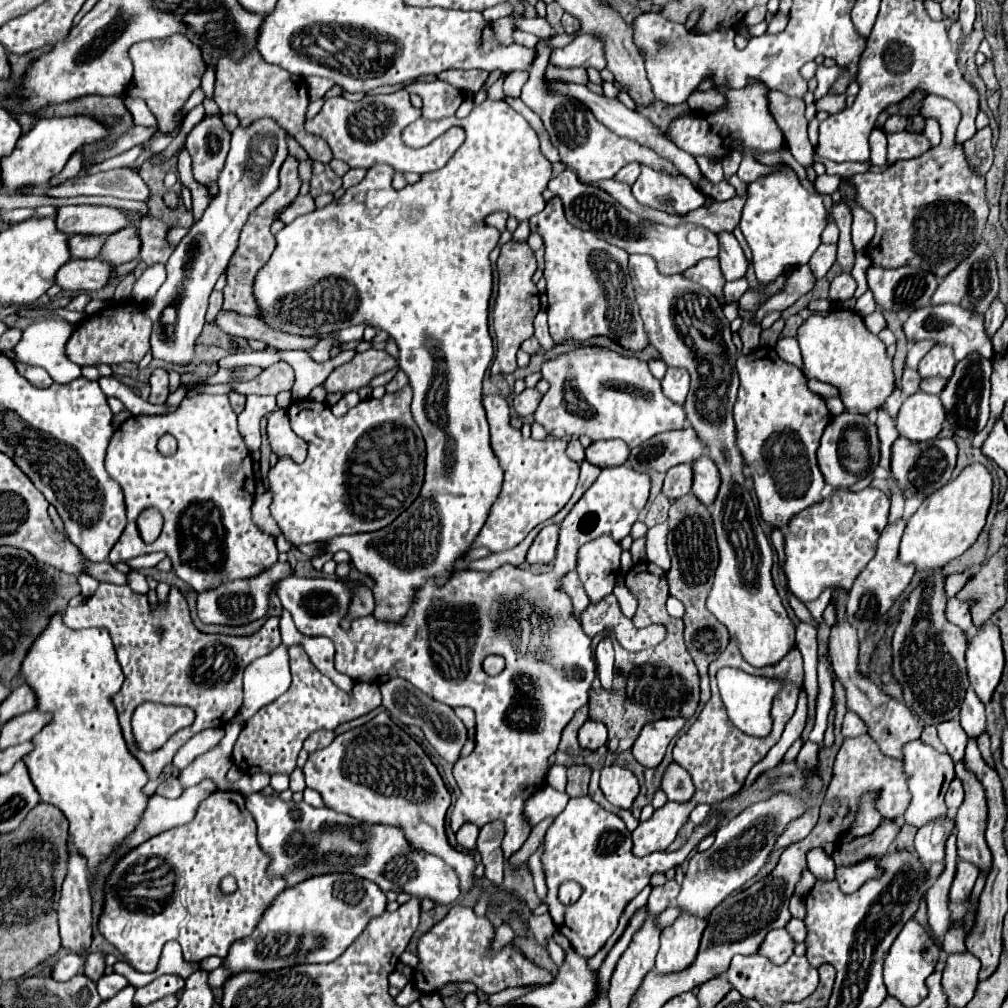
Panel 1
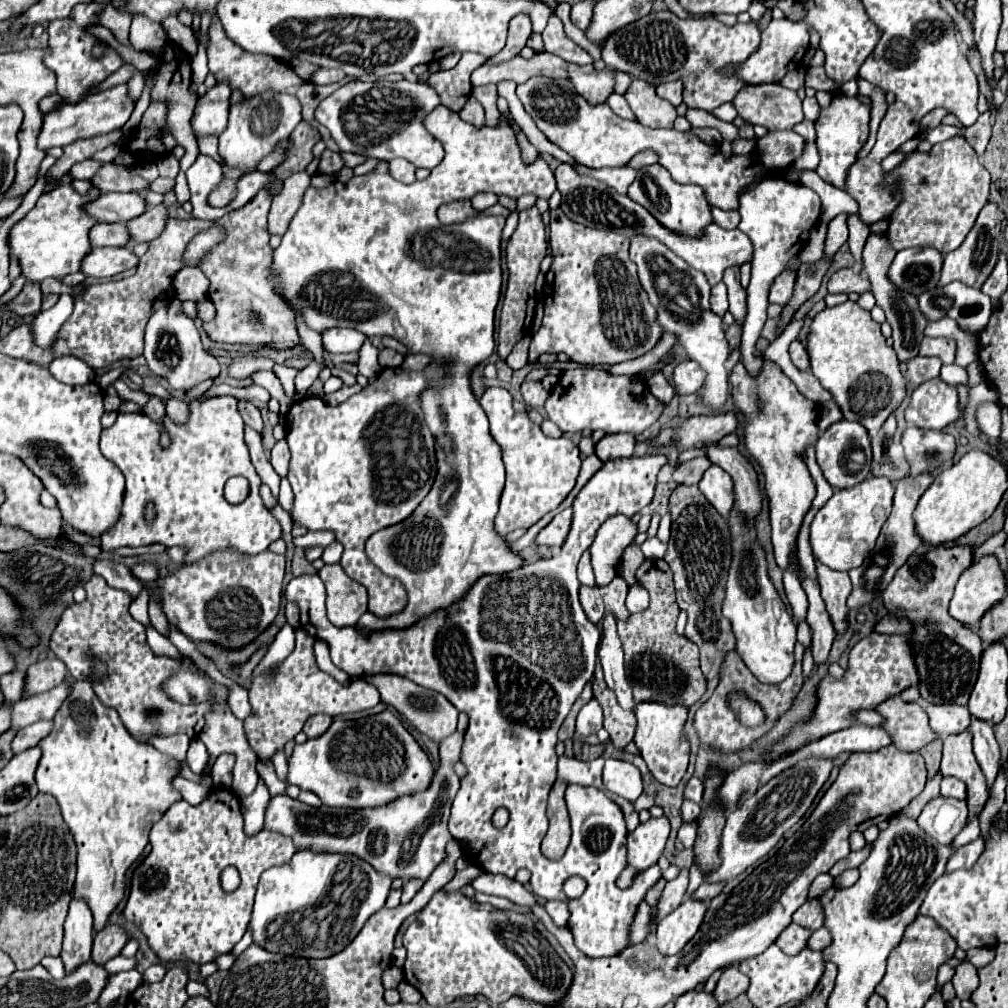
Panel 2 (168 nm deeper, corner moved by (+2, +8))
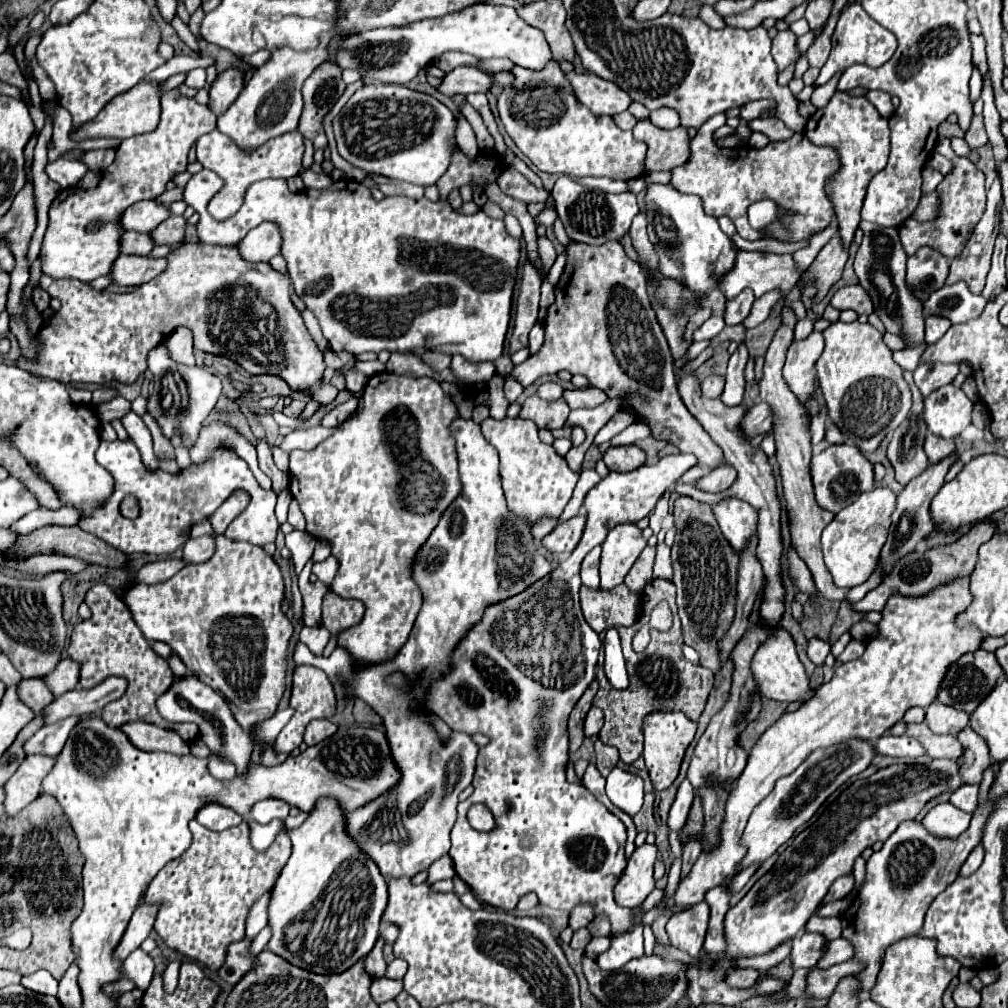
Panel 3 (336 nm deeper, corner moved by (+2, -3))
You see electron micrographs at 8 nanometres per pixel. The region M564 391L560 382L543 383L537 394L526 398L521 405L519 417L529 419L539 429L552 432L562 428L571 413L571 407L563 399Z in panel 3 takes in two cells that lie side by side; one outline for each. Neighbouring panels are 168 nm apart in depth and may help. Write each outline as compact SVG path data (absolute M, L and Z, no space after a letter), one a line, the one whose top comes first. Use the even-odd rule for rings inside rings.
M547 382L540 385L538 388L538 397L546 401L557 401L563 398L564 389L561 387L560 382Z
M538 394L526 398L521 405L519 417L529 419L539 427L539 429L553 431L564 426L571 407L563 398L557 401L546 401L540 399Z

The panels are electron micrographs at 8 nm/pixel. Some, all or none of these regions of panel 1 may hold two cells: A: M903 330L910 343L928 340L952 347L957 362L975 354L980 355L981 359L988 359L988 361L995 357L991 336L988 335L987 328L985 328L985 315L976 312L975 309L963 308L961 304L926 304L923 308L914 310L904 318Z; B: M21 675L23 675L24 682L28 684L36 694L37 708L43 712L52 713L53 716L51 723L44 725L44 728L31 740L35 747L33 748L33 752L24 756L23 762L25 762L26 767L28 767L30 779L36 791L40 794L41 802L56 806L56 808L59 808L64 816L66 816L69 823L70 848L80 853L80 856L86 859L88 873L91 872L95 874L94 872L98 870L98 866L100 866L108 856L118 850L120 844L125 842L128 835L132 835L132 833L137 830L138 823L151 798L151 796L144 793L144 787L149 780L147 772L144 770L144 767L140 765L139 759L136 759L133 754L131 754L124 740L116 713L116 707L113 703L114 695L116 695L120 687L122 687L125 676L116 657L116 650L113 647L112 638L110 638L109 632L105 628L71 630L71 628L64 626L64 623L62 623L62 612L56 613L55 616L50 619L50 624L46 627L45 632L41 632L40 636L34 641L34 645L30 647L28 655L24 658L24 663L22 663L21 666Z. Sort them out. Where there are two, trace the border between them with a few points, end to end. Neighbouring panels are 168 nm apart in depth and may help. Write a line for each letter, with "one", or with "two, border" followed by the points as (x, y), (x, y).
A: one
B: one

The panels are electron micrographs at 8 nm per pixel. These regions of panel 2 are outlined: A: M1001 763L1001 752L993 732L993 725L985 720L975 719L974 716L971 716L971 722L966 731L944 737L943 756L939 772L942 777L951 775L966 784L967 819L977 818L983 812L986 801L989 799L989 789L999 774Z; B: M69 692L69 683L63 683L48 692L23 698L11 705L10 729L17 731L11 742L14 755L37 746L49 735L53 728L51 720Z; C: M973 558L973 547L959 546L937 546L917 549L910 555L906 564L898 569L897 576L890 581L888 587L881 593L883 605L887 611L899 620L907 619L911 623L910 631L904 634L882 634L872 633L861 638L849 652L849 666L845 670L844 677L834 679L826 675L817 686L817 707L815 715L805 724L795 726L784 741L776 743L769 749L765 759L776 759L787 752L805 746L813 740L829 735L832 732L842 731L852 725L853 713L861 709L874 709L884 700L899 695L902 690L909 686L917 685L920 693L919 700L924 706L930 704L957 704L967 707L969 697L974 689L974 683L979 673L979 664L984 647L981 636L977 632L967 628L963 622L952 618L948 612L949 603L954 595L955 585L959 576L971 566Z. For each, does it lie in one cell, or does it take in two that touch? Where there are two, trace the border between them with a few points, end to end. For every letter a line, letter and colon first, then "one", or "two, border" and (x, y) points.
A: two, border (967, 729), (971, 737), (975, 760), (989, 788)
B: two, border (50, 721), (40, 720), (30, 723), (17, 731)
C: two, border (907, 634), (907, 644), (917, 674), (917, 684)

